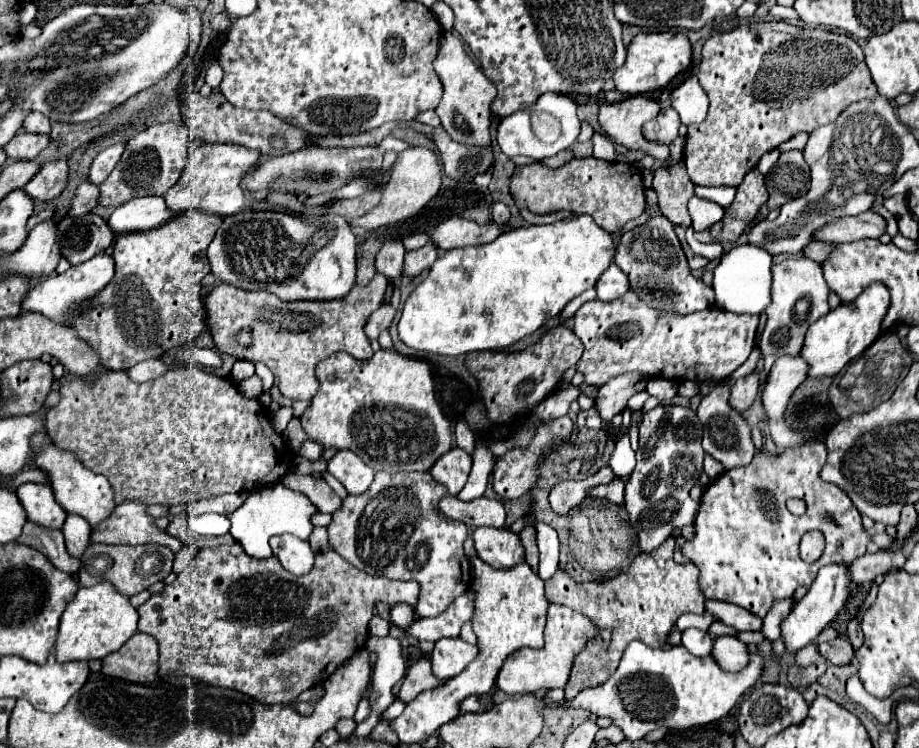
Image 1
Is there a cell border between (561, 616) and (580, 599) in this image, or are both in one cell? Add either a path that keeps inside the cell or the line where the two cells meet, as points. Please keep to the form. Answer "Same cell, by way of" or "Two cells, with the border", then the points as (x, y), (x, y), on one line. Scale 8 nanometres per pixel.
Two cells, with the border (550, 604), (556, 603), (572, 607), (595, 625), (597, 636), (587, 641), (585, 648), (582, 650)

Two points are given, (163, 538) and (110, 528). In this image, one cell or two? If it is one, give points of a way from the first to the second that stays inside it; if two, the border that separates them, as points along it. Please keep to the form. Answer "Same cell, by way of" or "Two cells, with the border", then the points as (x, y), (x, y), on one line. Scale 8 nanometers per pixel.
Same cell, by way of (135, 533)

